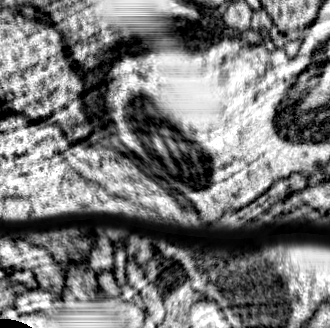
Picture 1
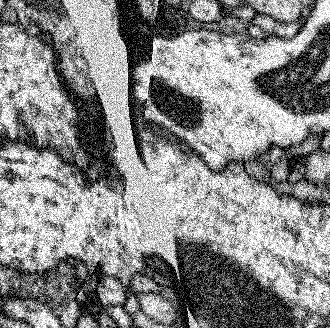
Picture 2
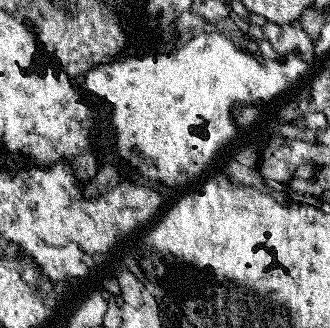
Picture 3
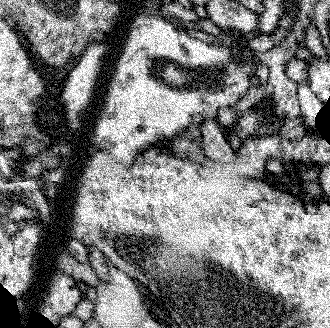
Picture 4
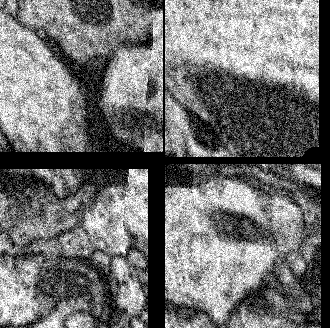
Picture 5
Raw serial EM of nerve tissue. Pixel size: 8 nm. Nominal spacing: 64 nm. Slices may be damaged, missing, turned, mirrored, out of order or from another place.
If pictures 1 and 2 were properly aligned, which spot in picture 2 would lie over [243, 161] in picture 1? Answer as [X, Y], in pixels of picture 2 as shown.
[240, 112]

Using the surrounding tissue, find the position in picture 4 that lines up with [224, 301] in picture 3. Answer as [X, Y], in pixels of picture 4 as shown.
[206, 283]

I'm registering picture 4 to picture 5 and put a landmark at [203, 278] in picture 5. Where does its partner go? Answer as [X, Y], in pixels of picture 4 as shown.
[111, 117]

